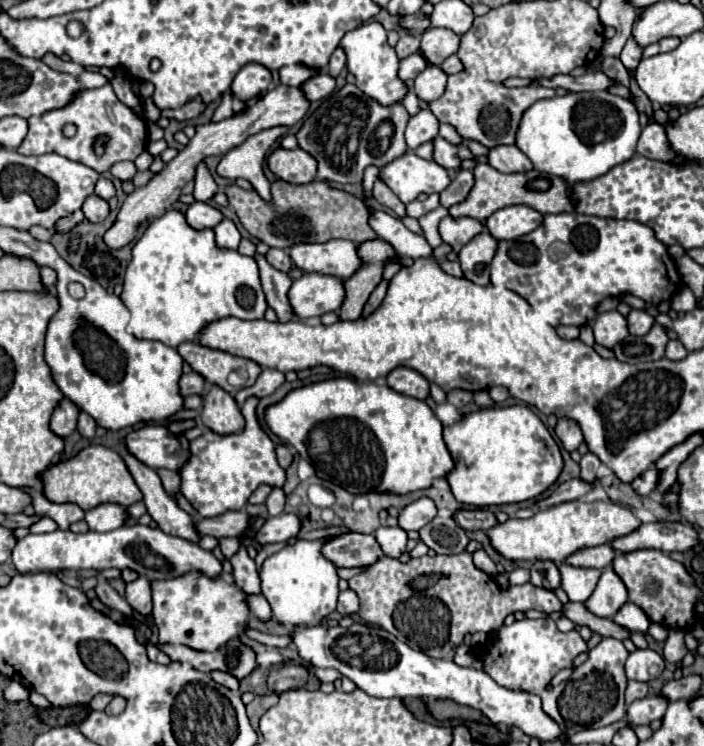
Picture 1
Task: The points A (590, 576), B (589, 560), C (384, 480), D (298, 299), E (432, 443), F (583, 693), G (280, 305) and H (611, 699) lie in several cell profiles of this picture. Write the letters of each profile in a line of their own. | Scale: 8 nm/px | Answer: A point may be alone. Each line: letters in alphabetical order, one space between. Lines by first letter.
A
B
C E
D
F H
G

